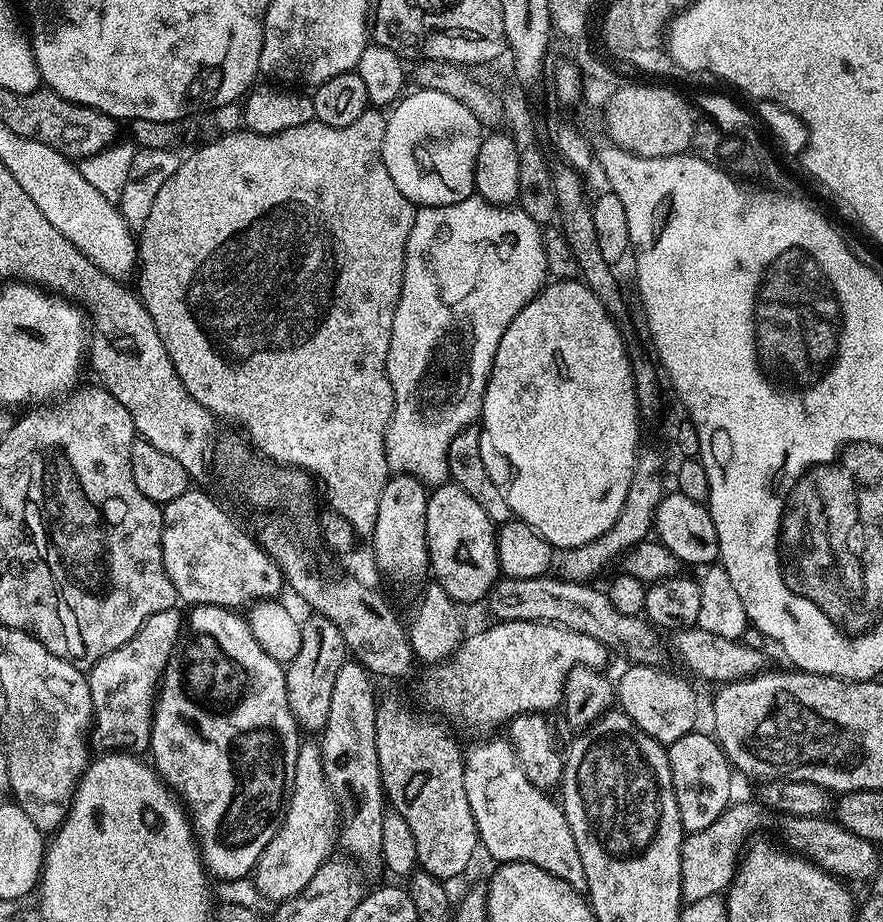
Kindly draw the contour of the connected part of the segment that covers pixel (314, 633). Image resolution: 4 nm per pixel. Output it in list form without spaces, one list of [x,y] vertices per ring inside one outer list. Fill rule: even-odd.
[[[308,614],[308,617],[303,617],[300,633],[302,634],[302,646],[298,646],[298,654],[294,654],[292,661],[286,665],[284,673],[288,701],[296,723],[301,729],[308,734],[319,734],[326,726],[326,714],[330,714],[330,697],[334,695],[334,681],[338,670],[345,662],[346,649],[342,634],[338,634],[338,626],[334,626],[334,622],[330,622],[330,618],[325,616]]]

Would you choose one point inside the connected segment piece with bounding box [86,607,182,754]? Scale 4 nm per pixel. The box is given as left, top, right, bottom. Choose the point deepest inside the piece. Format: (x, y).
(123, 684)

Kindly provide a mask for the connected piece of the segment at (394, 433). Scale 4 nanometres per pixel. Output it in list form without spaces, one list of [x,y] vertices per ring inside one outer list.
[[[473,194],[462,202],[454,202],[450,206],[421,207],[416,213],[416,221],[410,230],[410,238],[406,242],[404,255],[404,281],[400,291],[400,301],[394,310],[394,326],[390,334],[390,350],[386,358],[390,386],[394,390],[394,410],[384,431],[384,450],[388,459],[388,467],[393,473],[407,474],[418,478],[425,486],[439,486],[449,479],[448,451],[450,442],[464,428],[473,427],[480,420],[480,411],[484,401],[484,391],[488,375],[494,362],[494,354],[498,350],[498,342],[502,342],[502,334],[506,334],[506,326],[539,294],[549,279],[546,254],[543,253],[543,234],[541,225],[529,218],[527,213],[516,206],[501,206],[483,200]]]

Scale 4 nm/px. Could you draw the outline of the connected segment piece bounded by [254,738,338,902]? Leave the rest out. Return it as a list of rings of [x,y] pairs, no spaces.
[[[308,738],[303,741],[298,750],[298,758],[294,762],[294,782],[292,793],[288,795],[288,807],[284,809],[284,820],[280,823],[278,834],[270,838],[266,850],[258,858],[254,869],[254,881],[256,888],[265,901],[283,902],[294,898],[300,891],[318,874],[318,870],[324,861],[333,855],[332,844],[338,840],[338,801],[332,795],[332,788],[326,782],[326,770],[322,770],[322,754],[319,743],[315,739]]]

